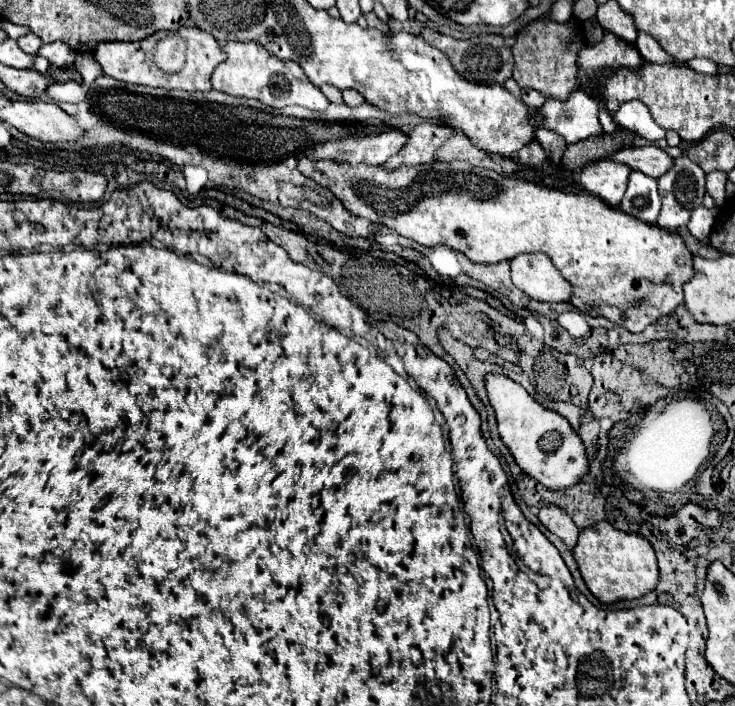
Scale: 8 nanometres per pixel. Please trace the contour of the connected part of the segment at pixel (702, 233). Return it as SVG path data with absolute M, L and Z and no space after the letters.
M704 206L696 208L692 212L692 218L688 222L688 230L694 238L698 238L700 242L706 242L708 240L708 234L712 232L712 224L716 222L716 216L718 212L716 210L708 210Z

